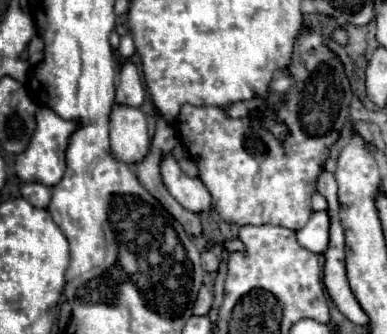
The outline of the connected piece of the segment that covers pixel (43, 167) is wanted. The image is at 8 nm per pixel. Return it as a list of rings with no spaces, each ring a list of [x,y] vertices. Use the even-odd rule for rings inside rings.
[[[42,106],[36,112],[36,134],[32,136],[32,142],[24,154],[16,156],[16,174],[22,182],[40,182],[48,188],[56,186],[66,170],[66,148],[70,142],[70,136],[80,128],[76,120],[64,120],[60,118],[52,108]]]

